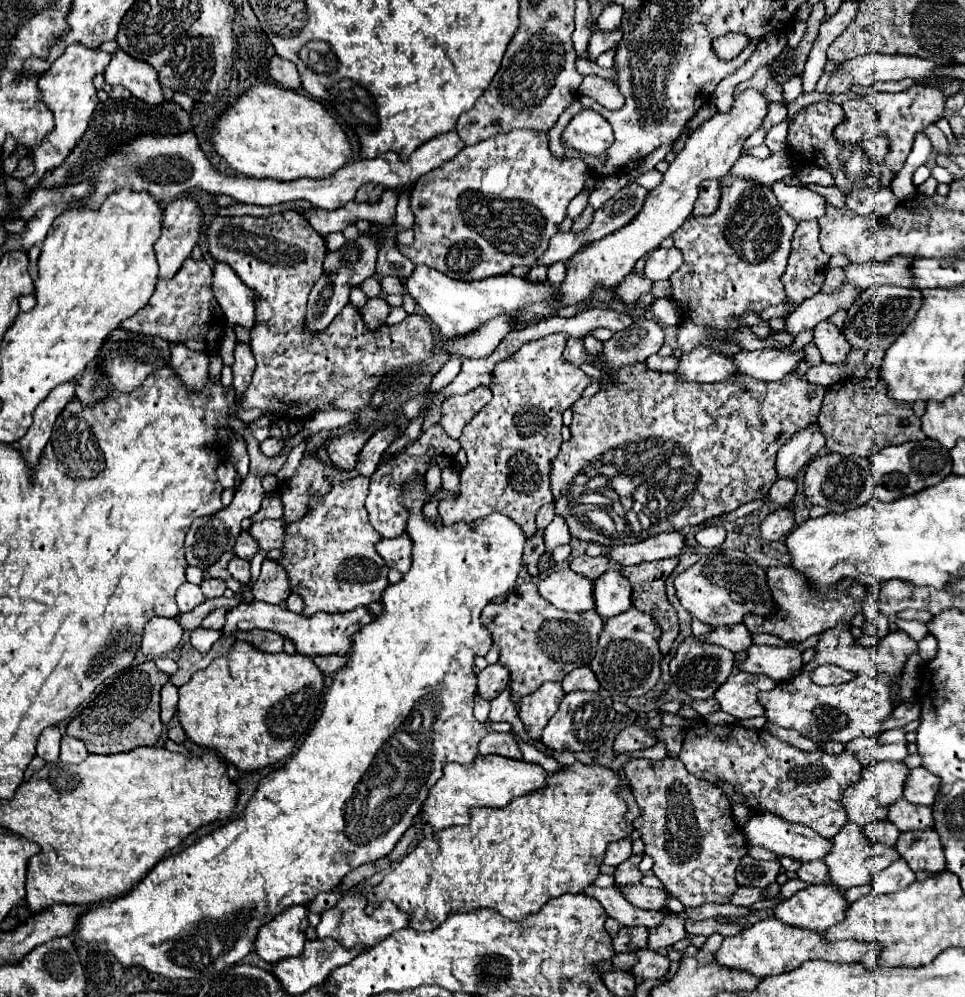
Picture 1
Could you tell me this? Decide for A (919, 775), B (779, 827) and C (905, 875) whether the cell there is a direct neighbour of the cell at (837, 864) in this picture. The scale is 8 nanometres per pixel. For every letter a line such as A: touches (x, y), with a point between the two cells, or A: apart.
A: apart
B: touches (829, 849)
C: touches (884, 868)

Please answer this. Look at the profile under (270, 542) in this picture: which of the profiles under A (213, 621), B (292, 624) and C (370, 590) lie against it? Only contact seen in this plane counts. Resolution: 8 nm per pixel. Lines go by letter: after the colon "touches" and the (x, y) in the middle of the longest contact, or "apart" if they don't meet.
A: apart
B: apart
C: touches (285, 535)

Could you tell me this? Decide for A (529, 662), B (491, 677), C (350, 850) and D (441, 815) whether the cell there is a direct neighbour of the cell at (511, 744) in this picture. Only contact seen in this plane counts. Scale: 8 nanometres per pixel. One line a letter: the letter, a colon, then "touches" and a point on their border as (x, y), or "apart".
A: apart
B: apart
C: touches (479, 741)
D: touches (500, 755)

